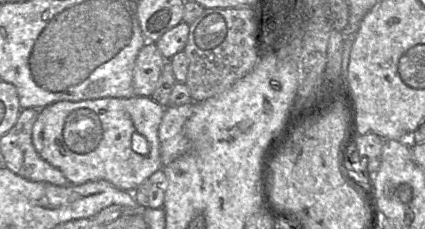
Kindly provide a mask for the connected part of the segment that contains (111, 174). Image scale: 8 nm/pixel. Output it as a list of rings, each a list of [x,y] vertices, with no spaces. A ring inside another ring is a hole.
[[[151,97],[102,98],[83,101],[59,101],[39,110],[32,130],[32,142],[38,154],[58,168],[71,184],[105,180],[129,192],[137,189],[162,166],[159,126],[165,107]]]

